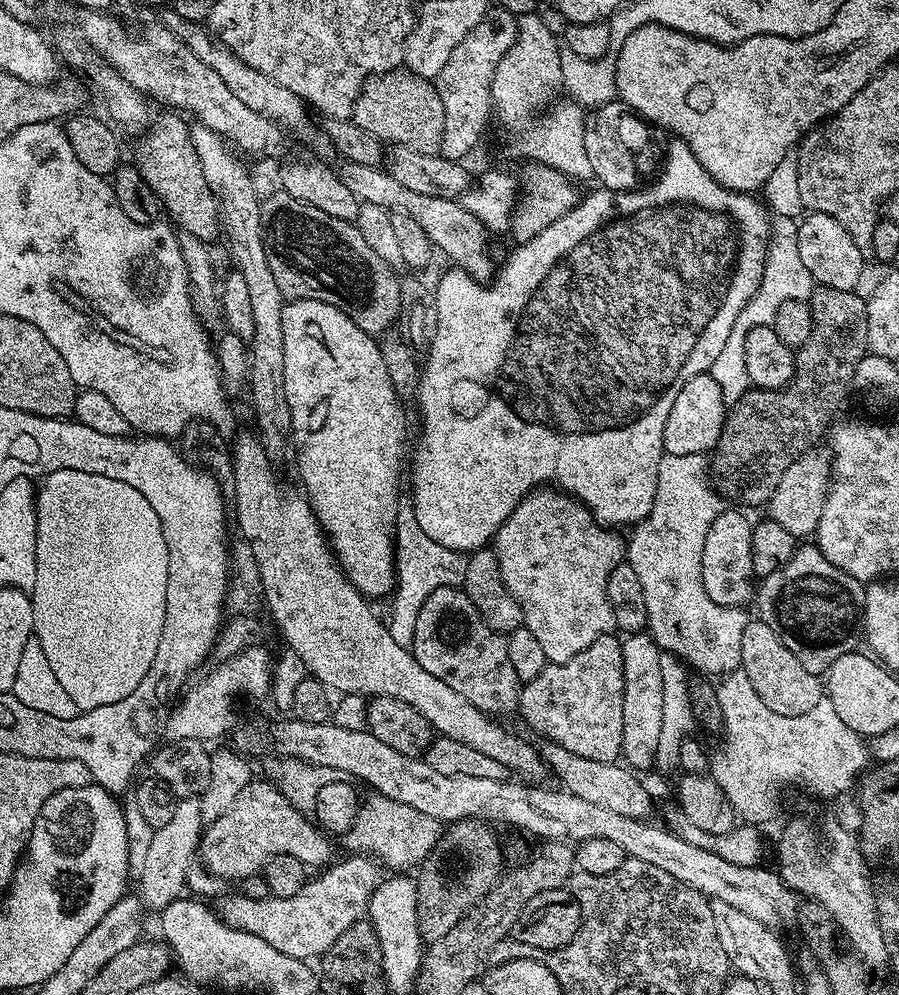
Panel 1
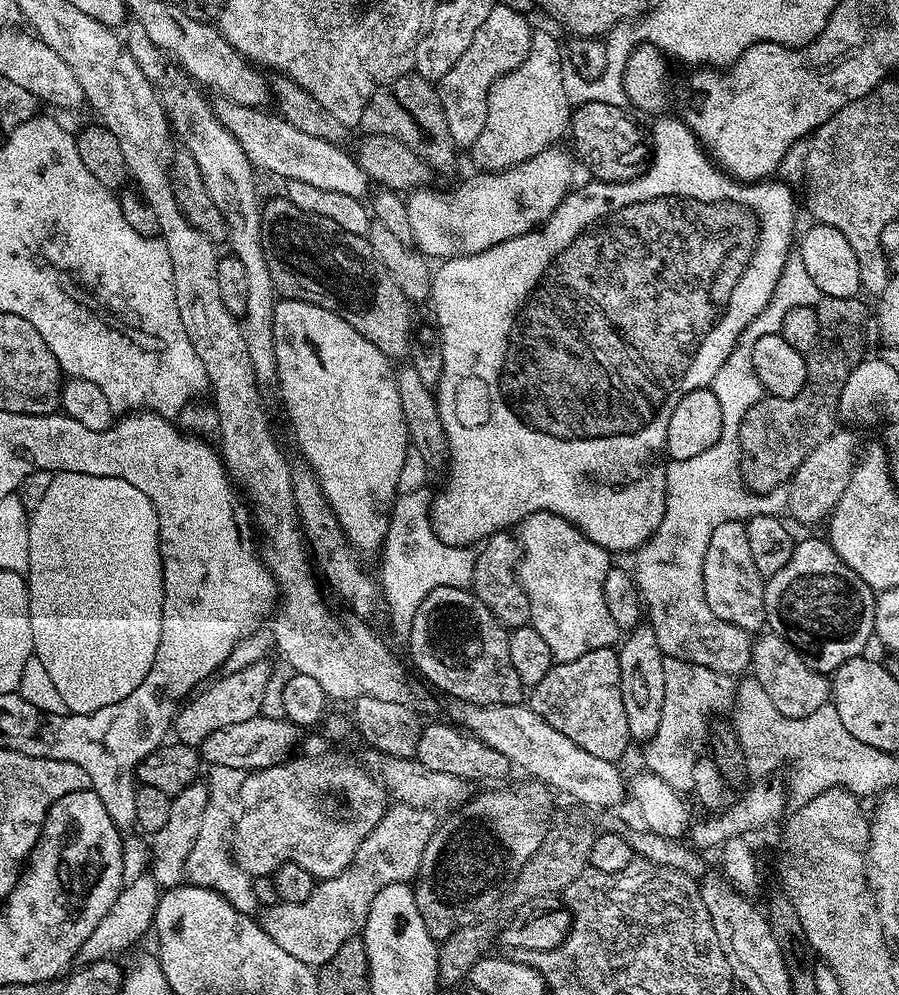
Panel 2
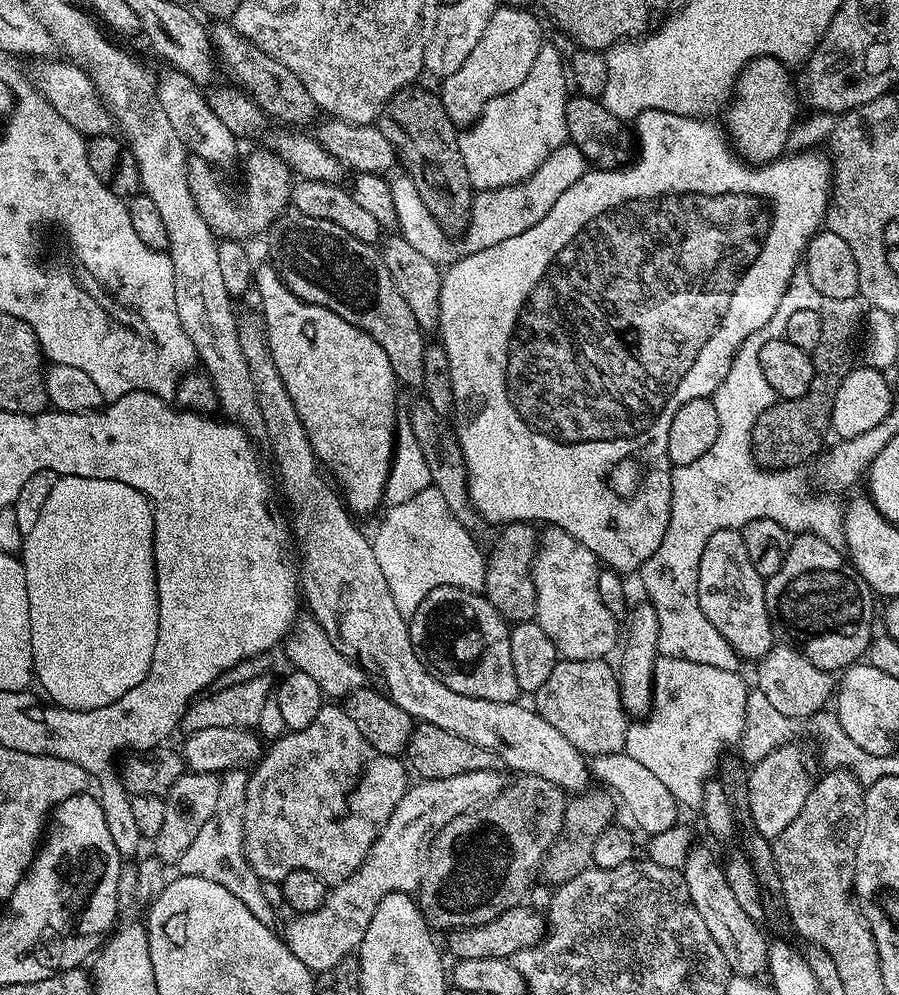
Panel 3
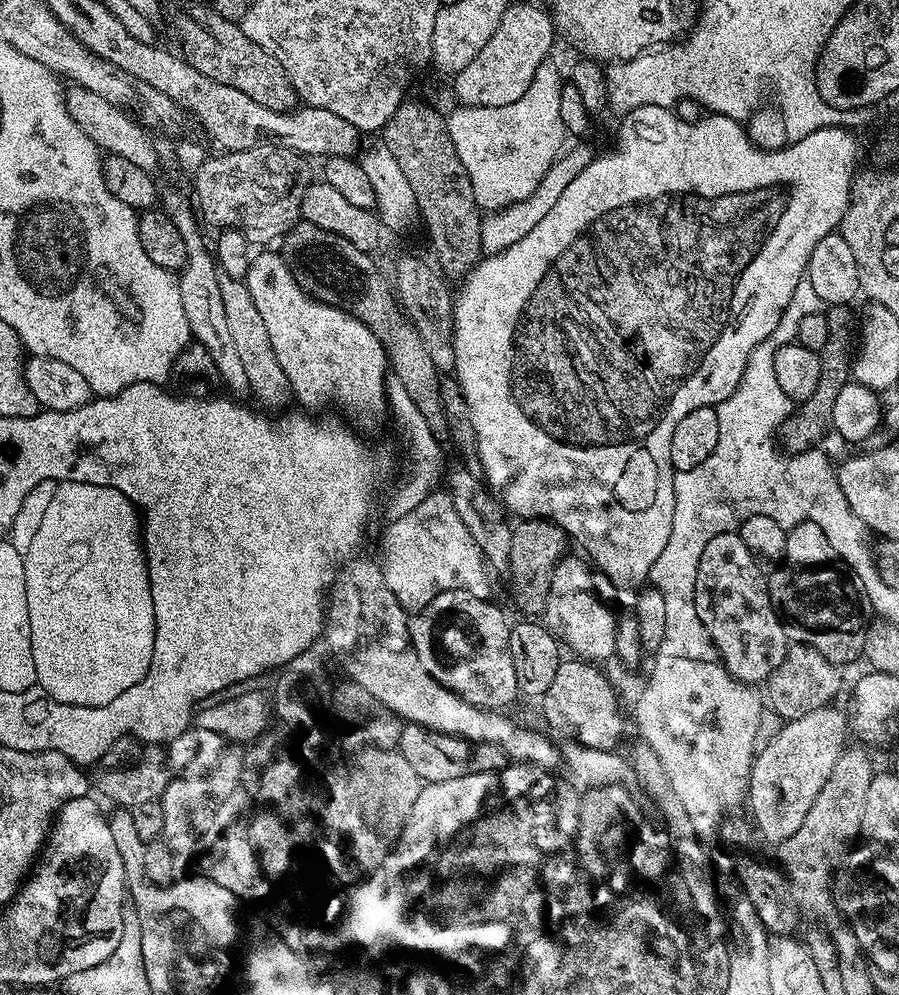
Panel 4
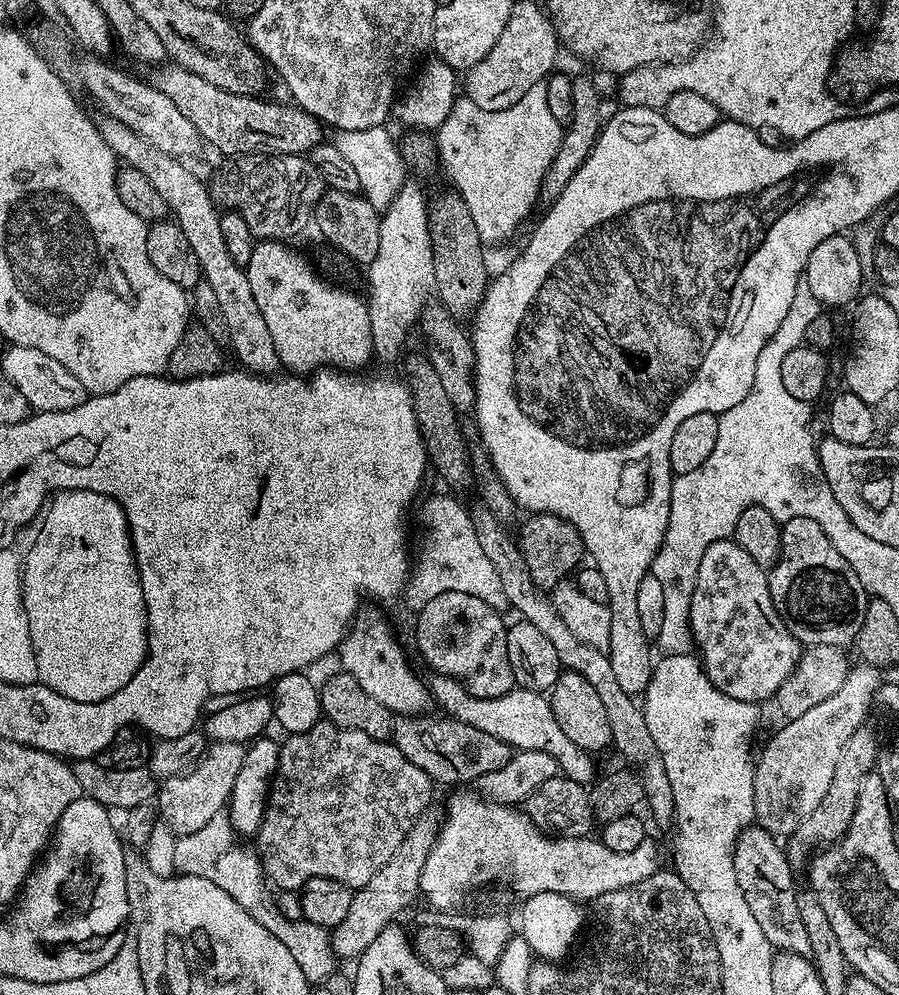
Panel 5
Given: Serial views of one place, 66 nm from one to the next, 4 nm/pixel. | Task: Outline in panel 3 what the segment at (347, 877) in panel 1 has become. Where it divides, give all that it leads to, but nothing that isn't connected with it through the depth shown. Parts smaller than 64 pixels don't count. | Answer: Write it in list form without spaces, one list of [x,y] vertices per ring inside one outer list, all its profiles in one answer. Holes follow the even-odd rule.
[[[470,770],[470,774],[454,774],[454,778],[446,778],[445,780],[421,779],[419,782],[416,782],[420,784],[413,783],[398,802],[398,806],[394,806],[394,814],[390,814],[386,826],[378,834],[378,838],[374,842],[370,854],[364,859],[360,869],[354,874],[350,874],[350,878],[346,878],[341,884],[335,885],[335,887],[329,891],[328,895],[324,897],[324,904],[318,906],[318,910],[314,910],[313,912],[302,912],[291,917],[293,920],[289,922],[288,929],[286,929],[285,932],[282,932],[282,939],[284,943],[288,945],[288,949],[294,954],[294,958],[298,958],[298,962],[305,964],[313,974],[319,974],[321,972],[329,972],[334,966],[338,966],[338,962],[342,962],[346,957],[353,955],[353,953],[359,949],[361,942],[364,941],[366,930],[370,926],[370,922],[374,918],[376,911],[383,905],[384,899],[392,892],[406,892],[412,894],[419,889],[420,883],[422,882],[424,867],[428,864],[428,848],[432,845],[432,840],[436,837],[437,832],[439,832],[441,828],[445,828],[454,818],[461,816],[463,812],[470,812],[473,808],[485,804],[488,800],[493,800],[503,788],[507,787],[508,780],[501,774],[502,772],[498,770],[494,772],[491,772],[490,770]]]

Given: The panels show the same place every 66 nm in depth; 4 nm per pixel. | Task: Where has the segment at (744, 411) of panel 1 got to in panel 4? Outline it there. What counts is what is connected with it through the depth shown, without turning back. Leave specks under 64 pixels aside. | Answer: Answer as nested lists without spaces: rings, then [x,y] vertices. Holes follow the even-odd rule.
[[[836,304],[831,305],[825,313],[830,335],[820,353],[818,386],[815,387],[814,394],[801,401],[799,407],[781,425],[780,440],[789,453],[805,452],[806,449],[819,445],[822,442],[820,440],[831,431],[835,399],[838,398],[842,386],[850,382],[851,367],[857,349],[858,316],[853,310],[851,305]]]

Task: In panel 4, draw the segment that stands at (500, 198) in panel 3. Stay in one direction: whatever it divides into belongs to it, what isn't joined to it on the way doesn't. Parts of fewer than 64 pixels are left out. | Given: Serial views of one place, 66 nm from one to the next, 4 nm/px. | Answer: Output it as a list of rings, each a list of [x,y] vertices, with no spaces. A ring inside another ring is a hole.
[[[580,144],[577,148],[572,148],[567,152],[568,149],[556,157],[550,170],[546,170],[546,178],[542,178],[542,182],[538,182],[538,190],[534,190],[534,194],[530,194],[530,198],[514,203],[509,208],[500,209],[499,212],[489,213],[483,219],[480,230],[483,253],[492,255],[508,249],[514,242],[524,238],[530,230],[534,230],[534,226],[538,226],[538,222],[542,222],[542,218],[546,218],[546,214],[550,214],[554,202],[558,202],[558,197],[566,191],[566,186],[570,186],[570,182],[574,182],[574,178],[578,178],[578,174],[582,174],[582,170],[586,170],[586,166],[590,166],[590,162],[594,159],[594,151],[592,152],[592,148],[588,144]]]

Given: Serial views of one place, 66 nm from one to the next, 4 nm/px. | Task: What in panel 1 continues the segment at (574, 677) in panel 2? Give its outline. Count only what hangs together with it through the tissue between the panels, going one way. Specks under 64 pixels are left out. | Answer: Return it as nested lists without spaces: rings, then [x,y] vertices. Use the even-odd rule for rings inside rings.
[[[609,634],[598,638],[594,642],[590,642],[590,646],[586,650],[582,650],[582,654],[574,654],[574,658],[570,658],[570,662],[562,662],[561,664],[548,664],[542,670],[542,674],[538,674],[538,678],[527,681],[520,690],[520,707],[519,715],[524,715],[524,720],[536,732],[541,732],[545,737],[545,741],[562,746],[566,750],[570,750],[572,754],[578,754],[580,758],[591,758],[593,762],[606,762],[607,764],[617,763],[621,759],[623,750],[623,720],[622,720],[622,700],[623,700],[623,674],[622,674],[622,643],[619,639],[615,640],[615,635]]]

